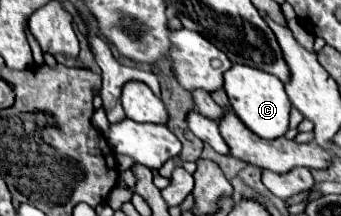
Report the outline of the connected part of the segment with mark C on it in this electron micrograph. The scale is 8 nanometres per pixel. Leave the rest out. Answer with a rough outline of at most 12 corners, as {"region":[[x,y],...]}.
{"region":[[232,63],[234,113],[264,139],[286,133],[292,103],[278,77]]}

